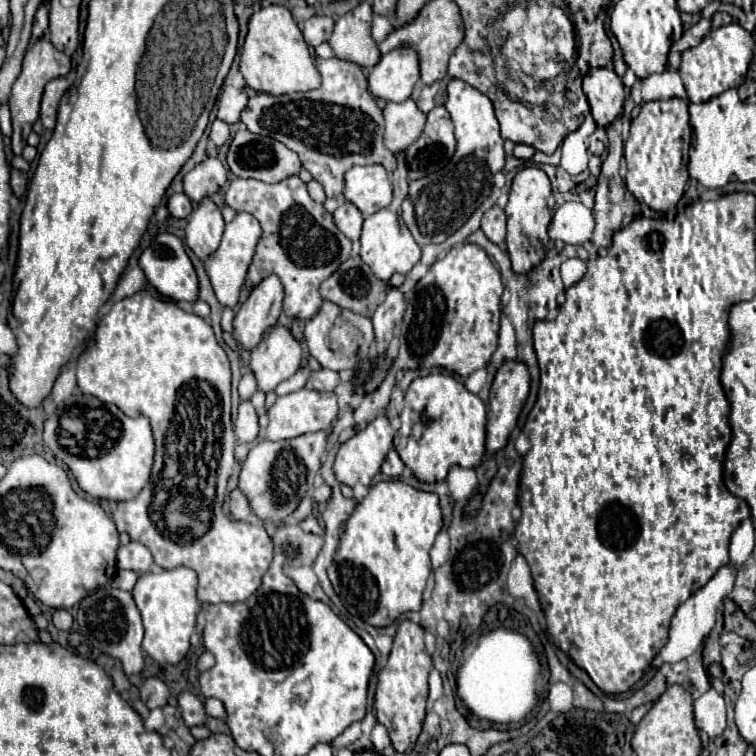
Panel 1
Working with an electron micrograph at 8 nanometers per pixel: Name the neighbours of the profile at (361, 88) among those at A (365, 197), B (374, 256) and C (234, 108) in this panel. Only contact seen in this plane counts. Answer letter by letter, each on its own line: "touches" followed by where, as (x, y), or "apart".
A: touches (362, 165)
B: touches (396, 163)
C: touches (242, 110)

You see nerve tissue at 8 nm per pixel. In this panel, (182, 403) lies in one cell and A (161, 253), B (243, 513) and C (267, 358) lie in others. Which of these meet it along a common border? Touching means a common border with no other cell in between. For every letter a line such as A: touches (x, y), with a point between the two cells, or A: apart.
A: touches (169, 299)
B: touches (228, 513)
C: apart

